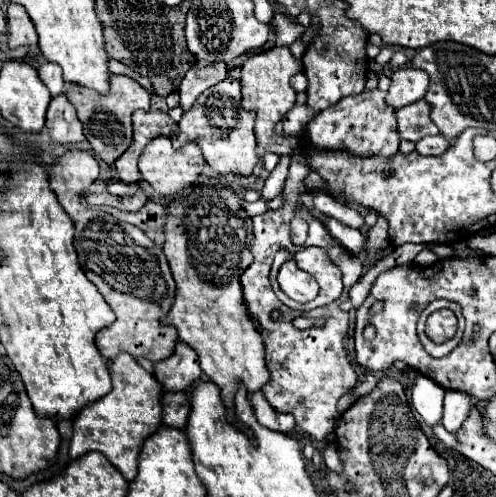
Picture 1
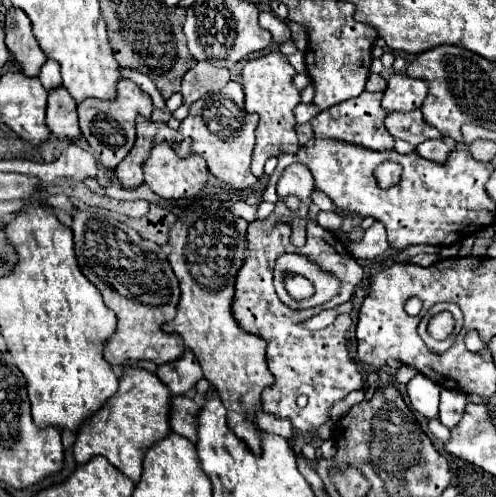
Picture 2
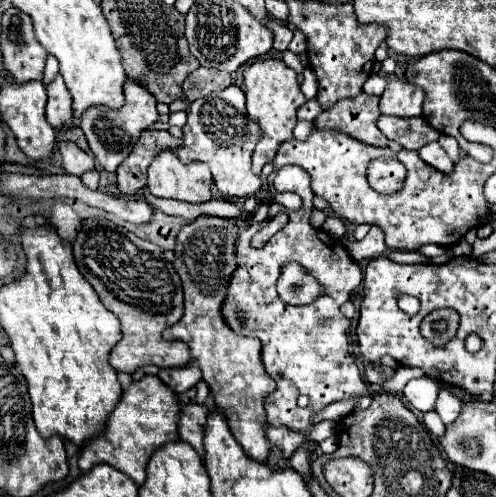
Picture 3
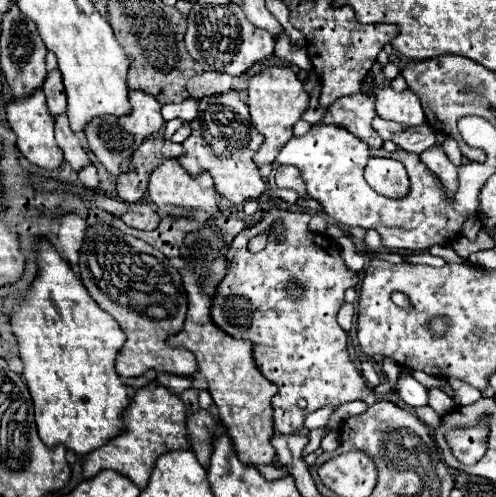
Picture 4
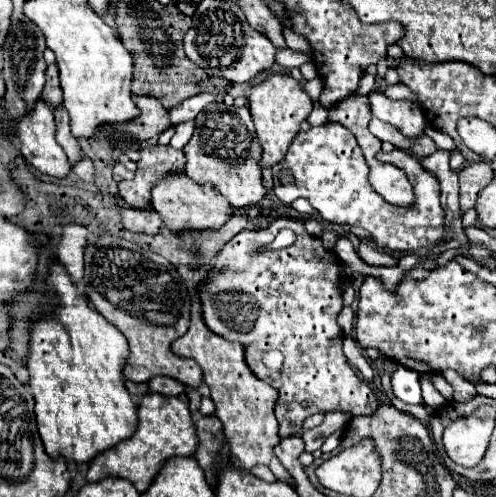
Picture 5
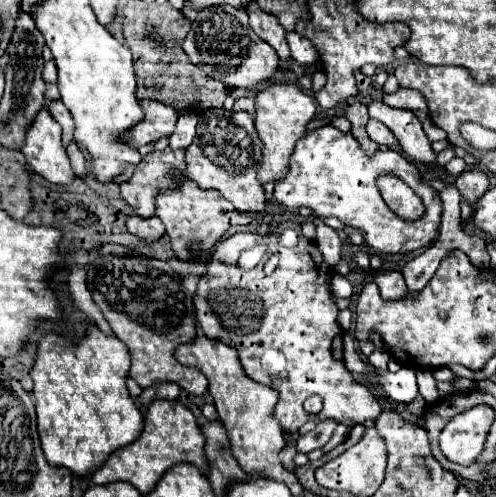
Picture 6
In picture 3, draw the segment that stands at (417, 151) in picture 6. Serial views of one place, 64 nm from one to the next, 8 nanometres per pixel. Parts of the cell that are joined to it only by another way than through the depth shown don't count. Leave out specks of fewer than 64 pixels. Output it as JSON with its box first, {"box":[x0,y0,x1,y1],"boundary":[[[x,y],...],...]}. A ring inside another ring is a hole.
{"box":[380,78,424,118],"boundary":[[[392,78],[380,96],[380,112],[384,116],[416,118],[422,116],[422,100],[424,92],[420,92],[420,88]]]}

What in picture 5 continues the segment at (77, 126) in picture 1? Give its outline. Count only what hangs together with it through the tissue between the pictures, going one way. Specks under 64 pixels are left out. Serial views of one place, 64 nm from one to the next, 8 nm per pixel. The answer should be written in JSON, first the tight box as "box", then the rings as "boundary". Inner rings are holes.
{"box":[42,64,62,108],"boundary":[[[50,64],[48,70],[46,70],[46,86],[44,86],[44,92],[42,92],[42,100],[52,108],[62,104],[62,92],[60,92],[60,84],[58,84],[56,64]]]}

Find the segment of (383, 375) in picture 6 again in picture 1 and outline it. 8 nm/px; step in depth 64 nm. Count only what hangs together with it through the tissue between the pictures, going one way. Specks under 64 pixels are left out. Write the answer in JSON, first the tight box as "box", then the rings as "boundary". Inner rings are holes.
{"box":[412,374,444,426],"boundary":[[[422,374],[414,380],[412,406],[428,426],[434,426],[442,420],[442,400],[444,400],[444,388],[440,388],[434,380]]]}

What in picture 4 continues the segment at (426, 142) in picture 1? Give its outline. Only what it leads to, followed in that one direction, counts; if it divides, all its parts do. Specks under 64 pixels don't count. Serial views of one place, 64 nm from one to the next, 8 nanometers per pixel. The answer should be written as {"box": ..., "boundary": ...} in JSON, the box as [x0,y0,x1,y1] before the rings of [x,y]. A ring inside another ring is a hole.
{"box":[420,146,458,198],"boundary":[[[434,146],[428,152],[422,152],[420,160],[440,178],[440,182],[446,190],[446,196],[452,198],[456,194],[456,188],[458,188],[458,168],[448,160],[444,150]]]}

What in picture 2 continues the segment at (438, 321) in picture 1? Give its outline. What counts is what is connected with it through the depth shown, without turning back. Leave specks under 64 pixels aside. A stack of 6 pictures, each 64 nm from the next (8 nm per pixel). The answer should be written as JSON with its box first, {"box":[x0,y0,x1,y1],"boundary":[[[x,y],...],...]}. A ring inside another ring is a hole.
{"box":[430,312,454,340],"boundary":[[[448,312],[434,316],[434,320],[430,322],[430,334],[438,340],[444,340],[446,336],[450,336],[452,328],[454,328],[454,318]]]}

